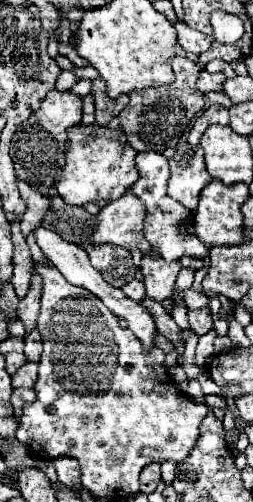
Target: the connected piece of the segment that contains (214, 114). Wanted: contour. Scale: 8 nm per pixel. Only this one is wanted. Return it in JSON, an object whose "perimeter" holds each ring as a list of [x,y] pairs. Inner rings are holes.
{"perimeter":[[[209,106],[193,124],[193,130],[189,134],[189,144],[197,146],[203,132],[213,124],[229,124],[229,110],[225,106]]]}

